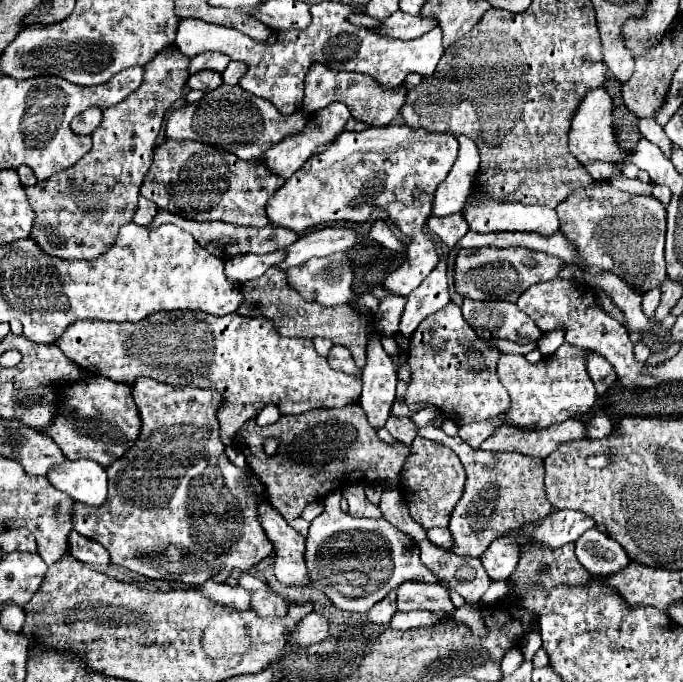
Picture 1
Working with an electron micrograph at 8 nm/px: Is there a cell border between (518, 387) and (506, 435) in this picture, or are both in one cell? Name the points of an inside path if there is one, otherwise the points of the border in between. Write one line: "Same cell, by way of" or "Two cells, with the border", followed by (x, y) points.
Two cells, with the border (481, 447), (481, 444), (487, 441), (493, 435), (496, 427), (499, 427), (502, 423), (525, 428), (546, 428), (553, 424), (574, 419)

